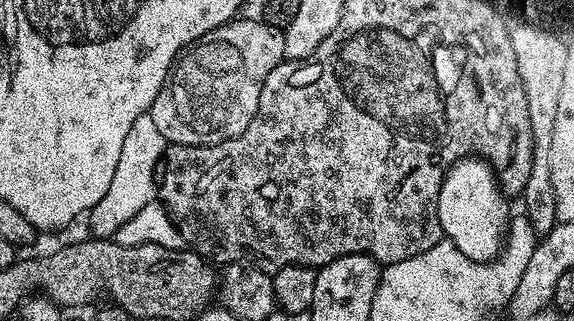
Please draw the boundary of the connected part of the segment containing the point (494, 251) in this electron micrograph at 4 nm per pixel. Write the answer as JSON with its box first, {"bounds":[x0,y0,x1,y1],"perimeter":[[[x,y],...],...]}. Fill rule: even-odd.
{"bounds":[437,158,511,262],"perimeter":[[[480,158],[458,160],[457,163],[449,167],[437,195],[437,217],[441,223],[441,231],[448,239],[452,240],[454,246],[464,256],[475,262],[488,262],[498,259],[507,239],[507,229],[511,219],[508,203],[510,204],[510,201],[505,193],[501,191],[501,185],[498,184],[493,169],[484,160]]]}

